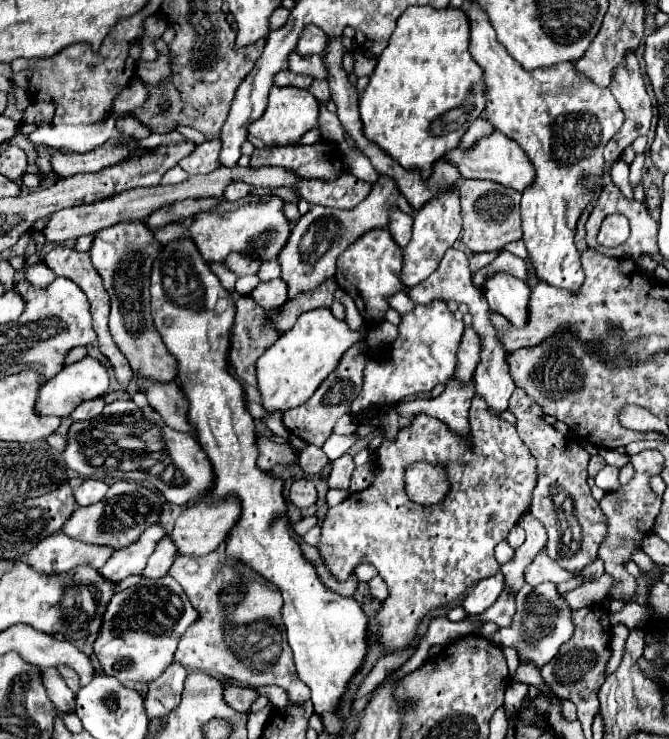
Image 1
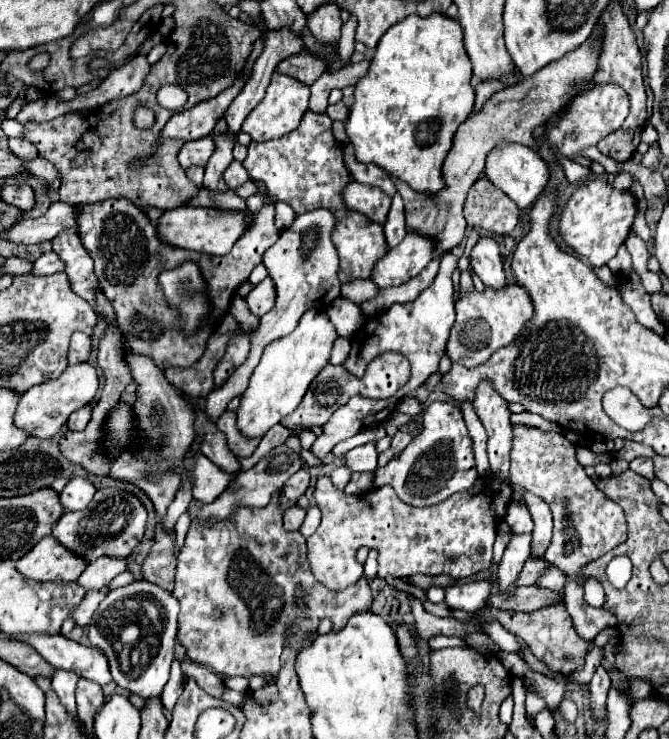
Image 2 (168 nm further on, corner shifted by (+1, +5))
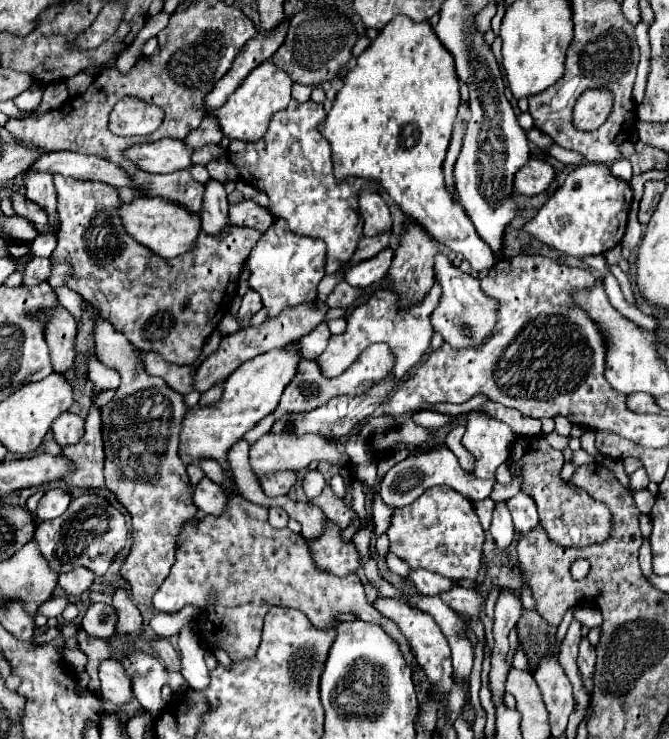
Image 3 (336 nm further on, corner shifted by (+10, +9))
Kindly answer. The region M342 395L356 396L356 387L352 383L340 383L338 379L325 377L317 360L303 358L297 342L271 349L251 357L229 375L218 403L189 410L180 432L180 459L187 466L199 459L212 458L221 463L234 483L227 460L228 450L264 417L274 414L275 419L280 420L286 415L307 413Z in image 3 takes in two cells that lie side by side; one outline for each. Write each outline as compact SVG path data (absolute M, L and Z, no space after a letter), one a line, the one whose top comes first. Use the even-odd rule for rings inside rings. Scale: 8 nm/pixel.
M292 342L284 347L278 347L266 351L266 353L251 357L250 360L245 361L243 365L238 366L232 375L229 375L224 384L224 392L222 398L218 403L211 407L196 406L191 408L184 418L184 424L182 432L180 432L180 445L179 455L180 459L187 466L191 463L197 463L199 459L212 458L223 466L224 470L227 470L228 475L232 477L234 483L234 475L232 475L232 468L229 467L227 454L228 450L232 448L234 443L237 443L239 439L242 439L244 435L254 428L264 417L274 413L276 407L280 403L280 399L284 394L284 389L294 379L297 371L298 364L303 359L300 352L300 345L297 342Z
M303 358L273 414L280 420L286 415L307 413L342 395L356 396L356 387L325 377L317 360Z

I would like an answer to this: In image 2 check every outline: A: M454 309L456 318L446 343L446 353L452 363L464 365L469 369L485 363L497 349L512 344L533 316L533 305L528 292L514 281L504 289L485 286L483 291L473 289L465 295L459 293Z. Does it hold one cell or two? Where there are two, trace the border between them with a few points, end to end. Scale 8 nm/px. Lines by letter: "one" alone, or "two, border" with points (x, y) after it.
A: one

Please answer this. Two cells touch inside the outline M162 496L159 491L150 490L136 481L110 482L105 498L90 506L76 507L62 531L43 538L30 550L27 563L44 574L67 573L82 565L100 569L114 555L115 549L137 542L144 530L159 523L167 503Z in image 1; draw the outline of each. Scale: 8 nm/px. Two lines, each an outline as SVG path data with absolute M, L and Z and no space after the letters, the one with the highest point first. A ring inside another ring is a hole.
M136 481L110 482L105 498L90 506L76 507L73 516L62 528L62 532L89 545L113 546L114 549L124 548L132 542L137 542L149 526L159 523L160 514L164 510L164 504L167 503L162 500L162 496L159 491L150 490Z
M59 531L39 541L28 553L27 563L44 574L67 573L82 565L100 569L114 552L113 546L89 545Z

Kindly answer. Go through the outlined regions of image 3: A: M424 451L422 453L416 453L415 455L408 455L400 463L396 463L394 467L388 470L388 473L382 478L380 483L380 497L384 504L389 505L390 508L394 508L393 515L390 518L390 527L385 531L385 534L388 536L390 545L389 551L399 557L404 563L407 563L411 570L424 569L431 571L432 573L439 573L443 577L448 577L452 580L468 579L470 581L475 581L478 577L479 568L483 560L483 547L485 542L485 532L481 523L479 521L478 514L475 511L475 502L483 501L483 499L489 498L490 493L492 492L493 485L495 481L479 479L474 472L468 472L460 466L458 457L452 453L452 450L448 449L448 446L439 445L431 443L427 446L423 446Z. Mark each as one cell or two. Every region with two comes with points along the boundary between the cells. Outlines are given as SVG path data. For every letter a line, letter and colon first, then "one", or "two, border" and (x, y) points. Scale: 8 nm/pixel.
A: two, border (474, 502), (458, 490), (448, 486), (436, 485), (424, 491), (410, 504), (394, 508)

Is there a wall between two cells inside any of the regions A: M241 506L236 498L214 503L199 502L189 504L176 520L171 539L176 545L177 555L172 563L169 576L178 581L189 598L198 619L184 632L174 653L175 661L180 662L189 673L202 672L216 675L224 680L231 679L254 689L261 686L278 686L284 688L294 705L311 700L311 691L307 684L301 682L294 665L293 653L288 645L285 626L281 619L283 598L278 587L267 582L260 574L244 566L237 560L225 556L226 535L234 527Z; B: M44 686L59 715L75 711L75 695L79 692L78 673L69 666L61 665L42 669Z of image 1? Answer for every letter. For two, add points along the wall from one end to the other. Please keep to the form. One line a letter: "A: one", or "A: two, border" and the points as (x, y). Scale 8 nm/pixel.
A: two, border (224, 543), (222, 542), (205, 555), (186, 556), (180, 554), (178, 556)
B: two, border (56, 667), (55, 670), (74, 695)

